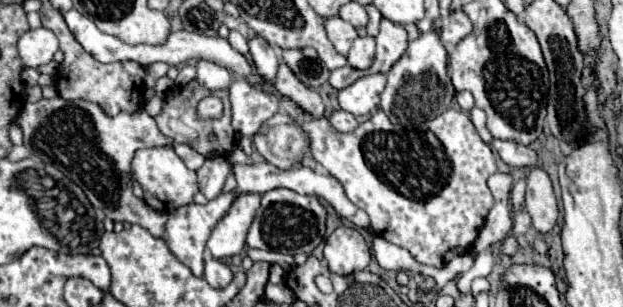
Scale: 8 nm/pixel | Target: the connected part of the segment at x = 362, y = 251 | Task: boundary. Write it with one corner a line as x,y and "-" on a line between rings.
339,226
327,240
323,256
333,274
355,274
369,266
371,250
365,238
347,226

